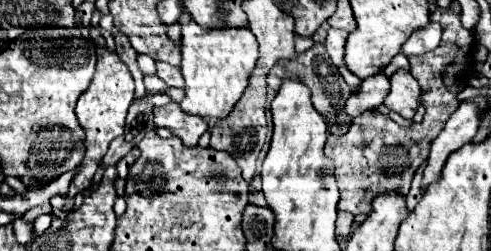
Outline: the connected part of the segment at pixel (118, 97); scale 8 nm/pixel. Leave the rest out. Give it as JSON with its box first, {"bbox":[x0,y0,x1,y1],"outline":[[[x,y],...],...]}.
{"bbox":[53,46,133,216],"outline":[[[97,46],[99,48],[99,56],[97,56],[97,70],[95,70],[95,76],[89,84],[89,88],[81,94],[81,98],[77,100],[77,118],[85,130],[85,158],[83,158],[83,166],[79,168],[77,176],[71,180],[71,186],[69,186],[69,200],[65,200],[65,206],[63,208],[55,208],[53,214],[55,216],[67,216],[67,212],[73,208],[73,196],[83,192],[85,188],[89,188],[91,184],[91,178],[95,174],[95,170],[99,168],[99,162],[101,158],[105,156],[109,144],[113,138],[121,136],[123,134],[123,128],[125,128],[125,116],[127,116],[127,110],[133,102],[133,76],[127,68],[127,64],[121,62],[121,58],[117,56],[117,52],[111,52],[107,50],[105,46]]]}

